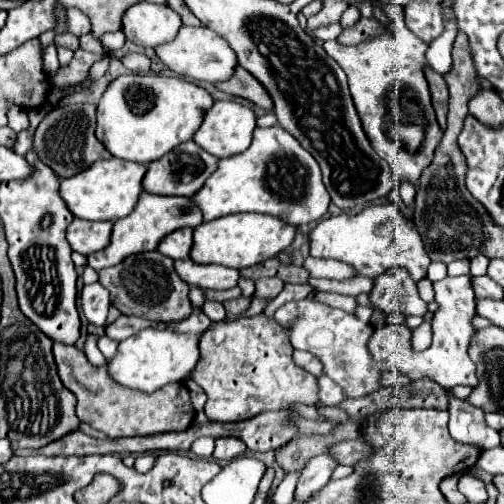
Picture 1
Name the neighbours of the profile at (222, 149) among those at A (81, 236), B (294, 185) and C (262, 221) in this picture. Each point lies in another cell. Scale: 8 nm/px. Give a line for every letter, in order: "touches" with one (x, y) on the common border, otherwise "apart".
A: apart
B: touches (245, 149)
C: apart

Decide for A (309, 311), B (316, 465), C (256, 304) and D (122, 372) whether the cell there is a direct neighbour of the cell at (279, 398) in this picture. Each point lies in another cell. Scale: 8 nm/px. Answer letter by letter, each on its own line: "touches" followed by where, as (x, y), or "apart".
A: touches (286, 334)
B: apart
C: touches (250, 317)
D: touches (199, 346)

